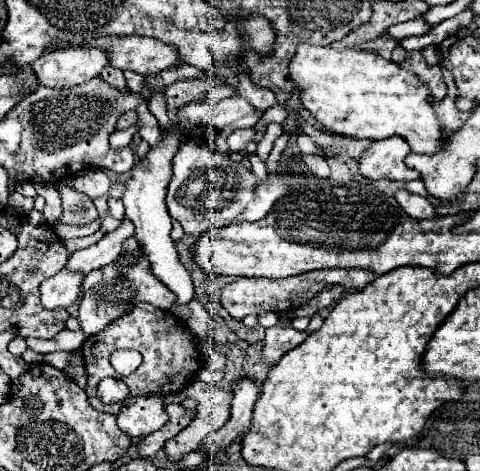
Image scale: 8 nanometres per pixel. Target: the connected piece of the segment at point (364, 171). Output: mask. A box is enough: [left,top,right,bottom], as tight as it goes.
[358,137,420,181]

